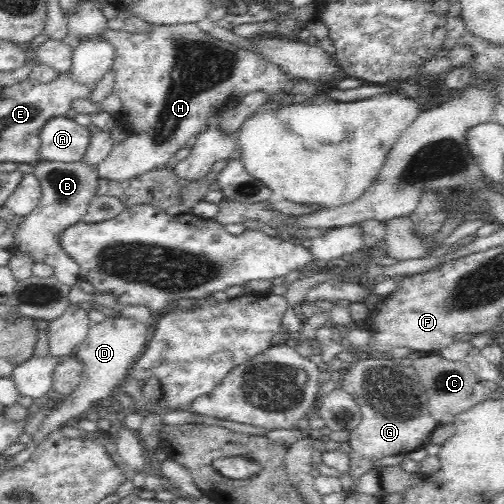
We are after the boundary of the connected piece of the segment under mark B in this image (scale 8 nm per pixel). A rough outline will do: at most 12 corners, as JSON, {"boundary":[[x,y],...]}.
{"boundary":[[38,161],[41,200],[14,229],[12,255],[52,267],[73,288],[78,263],[61,234],[95,198],[84,161]]}

